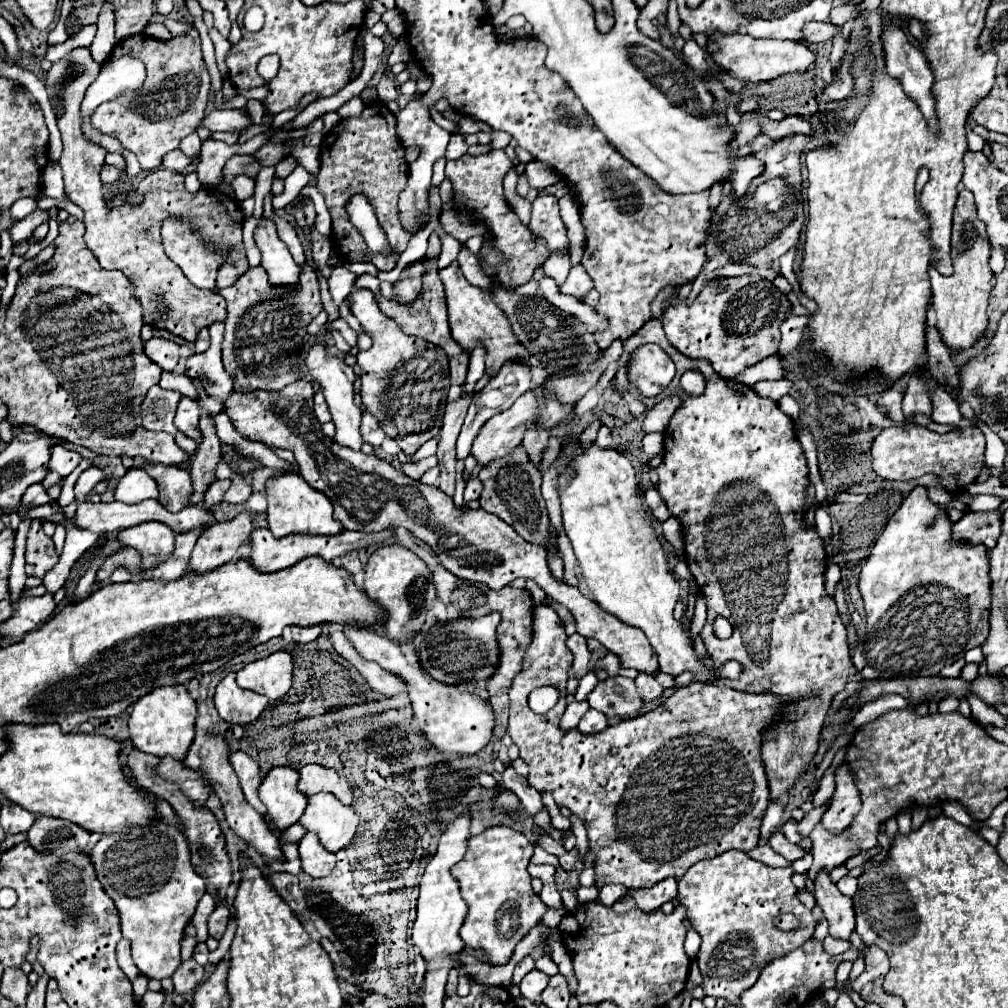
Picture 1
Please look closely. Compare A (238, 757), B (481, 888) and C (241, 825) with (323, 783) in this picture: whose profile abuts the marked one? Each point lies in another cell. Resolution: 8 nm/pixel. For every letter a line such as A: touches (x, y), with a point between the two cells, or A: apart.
A: apart
B: apart
C: apart

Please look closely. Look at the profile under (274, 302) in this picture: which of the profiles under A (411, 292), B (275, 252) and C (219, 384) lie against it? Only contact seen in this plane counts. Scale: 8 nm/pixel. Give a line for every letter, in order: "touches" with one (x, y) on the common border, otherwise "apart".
A: apart
B: touches (280, 285)
C: touches (221, 358)

